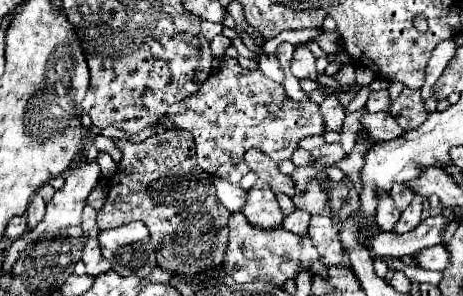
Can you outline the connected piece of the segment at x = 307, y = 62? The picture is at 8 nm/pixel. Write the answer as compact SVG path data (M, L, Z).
M297 47L295 55L291 59L291 73L297 79L313 79L317 81L319 73L315 69L315 57L307 47Z

